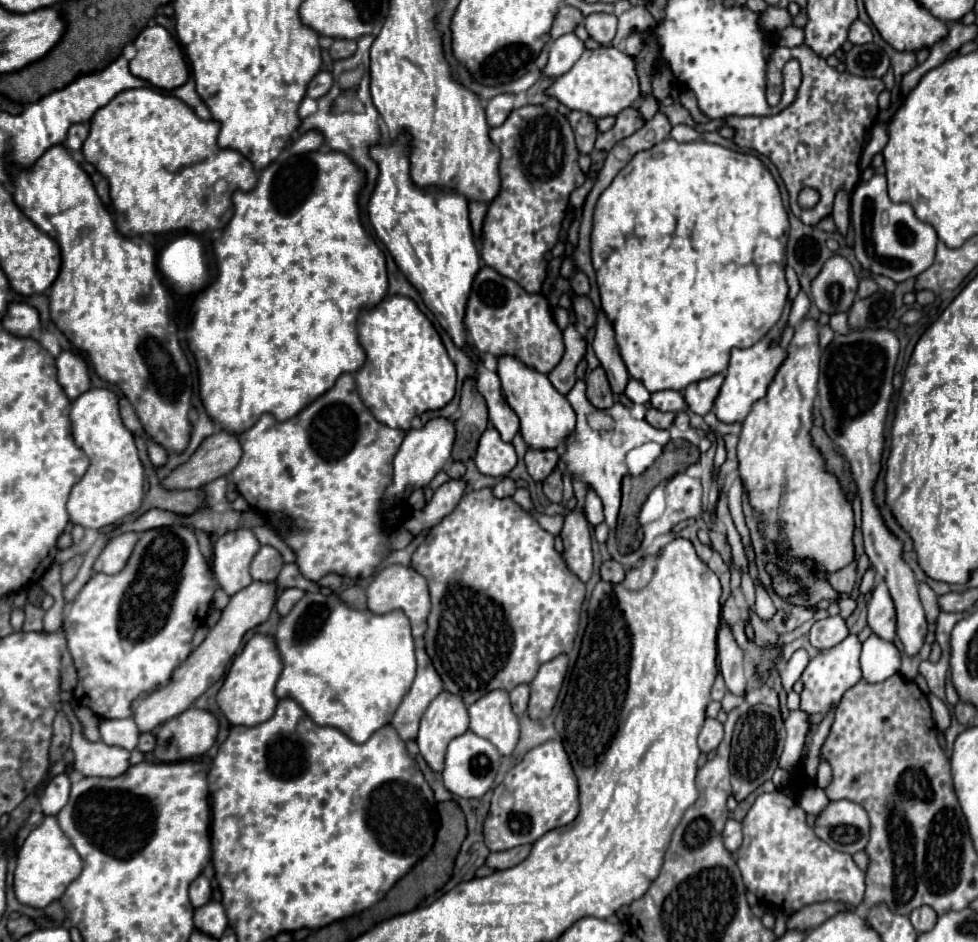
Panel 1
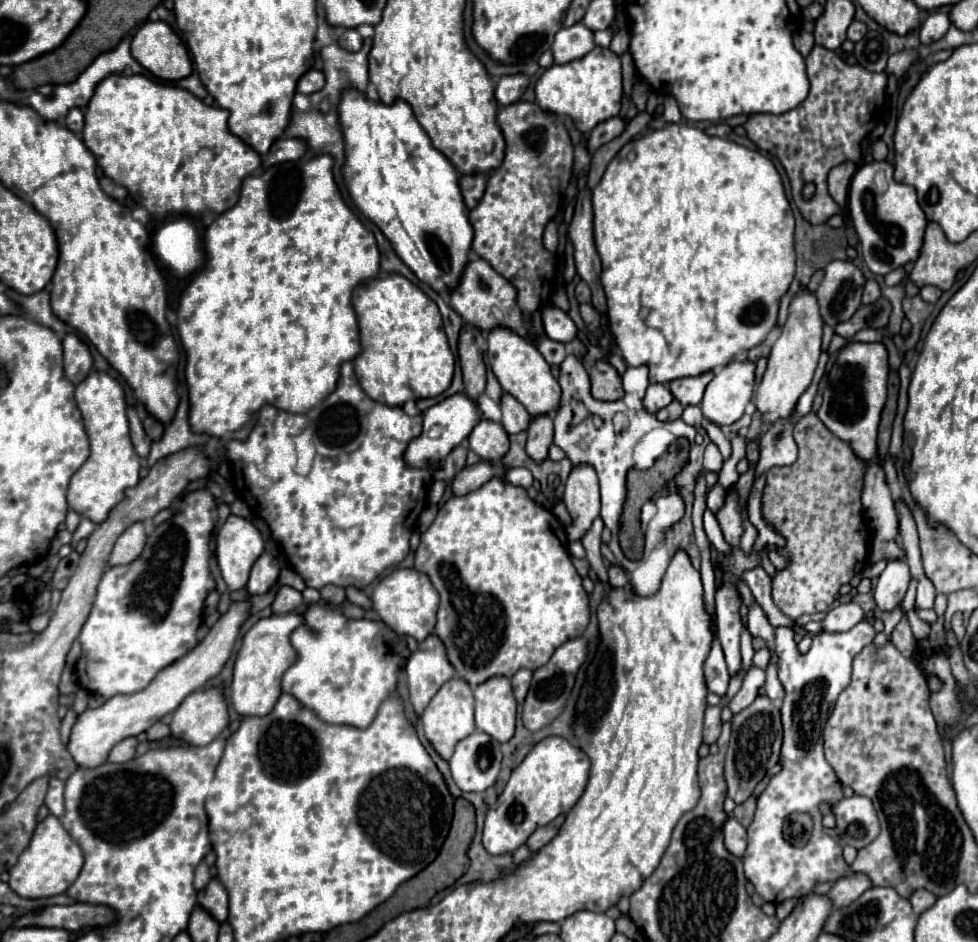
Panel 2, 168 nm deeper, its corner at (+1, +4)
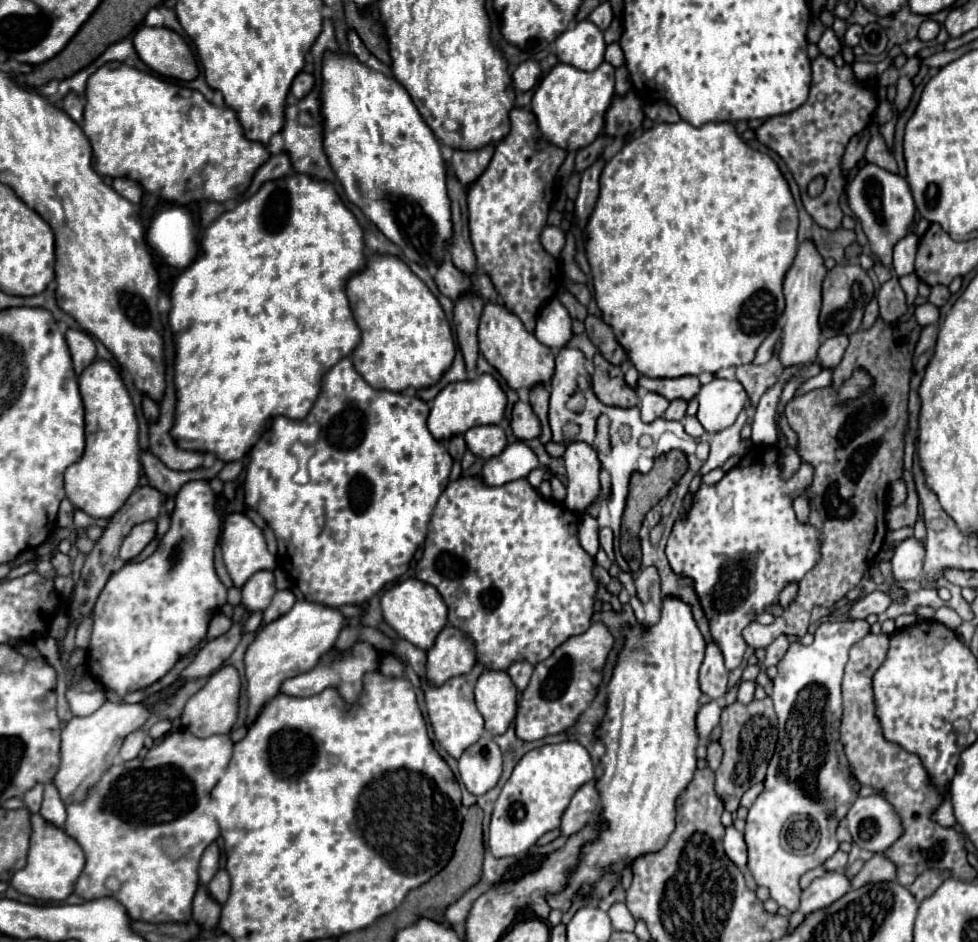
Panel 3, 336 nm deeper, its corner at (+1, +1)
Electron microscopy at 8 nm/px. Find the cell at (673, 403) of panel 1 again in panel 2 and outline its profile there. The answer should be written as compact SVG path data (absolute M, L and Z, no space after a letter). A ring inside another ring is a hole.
M651 384L643 398L643 408L649 414L657 414L661 408L671 404L671 400L673 400L673 396L665 384Z

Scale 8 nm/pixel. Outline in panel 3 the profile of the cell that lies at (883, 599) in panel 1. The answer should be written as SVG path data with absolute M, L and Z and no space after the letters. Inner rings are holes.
M907 537L903 543L897 545L895 555L891 559L893 577L897 581L909 581L919 577L923 569L923 557L925 557L923 543L919 543L915 537Z

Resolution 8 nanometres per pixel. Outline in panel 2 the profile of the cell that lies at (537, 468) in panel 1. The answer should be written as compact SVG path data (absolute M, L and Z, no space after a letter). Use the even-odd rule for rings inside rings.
M549 414L535 416L529 426L529 440L527 440L527 452L533 460L541 462L547 458L549 446L553 444L553 420Z

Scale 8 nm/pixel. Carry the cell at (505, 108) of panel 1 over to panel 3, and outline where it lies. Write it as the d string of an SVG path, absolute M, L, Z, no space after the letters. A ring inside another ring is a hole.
M525 61L521 63L513 73L511 73L511 85L515 91L519 93L525 93L529 91L535 83L537 83L537 77L541 75L541 69L539 69L539 63L535 61Z

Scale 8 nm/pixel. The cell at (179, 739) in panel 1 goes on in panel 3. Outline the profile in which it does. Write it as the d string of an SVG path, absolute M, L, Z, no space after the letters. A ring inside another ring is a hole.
M231 665L221 667L217 673L213 673L209 677L207 685L201 691L197 691L187 701L187 705L183 709L183 715L181 715L183 729L193 733L195 737L211 737L211 735L225 735L225 733L229 733L233 723L235 723L235 719L237 719L239 689L241 689L239 673Z

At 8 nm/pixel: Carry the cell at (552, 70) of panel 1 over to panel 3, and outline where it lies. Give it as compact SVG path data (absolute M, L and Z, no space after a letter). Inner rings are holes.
M579 21L555 39L555 55L561 63L581 71L593 71L603 63L603 33L591 21Z

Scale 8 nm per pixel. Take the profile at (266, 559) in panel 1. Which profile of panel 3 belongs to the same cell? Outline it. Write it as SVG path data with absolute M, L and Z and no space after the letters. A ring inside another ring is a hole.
M257 571L243 587L241 587L241 603L247 611L265 611L275 595L275 577L273 571Z

